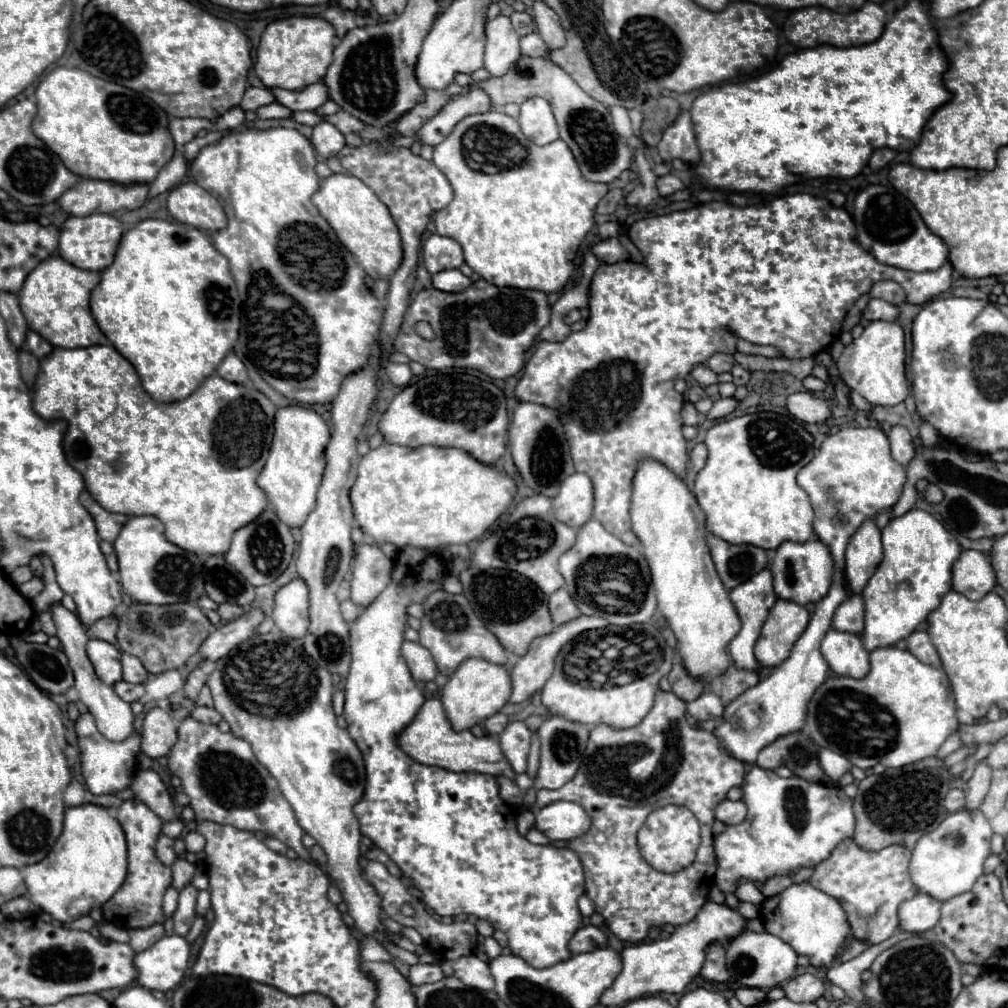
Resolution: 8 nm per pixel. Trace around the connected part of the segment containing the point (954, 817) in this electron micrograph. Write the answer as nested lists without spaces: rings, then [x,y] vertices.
[[[954,812],[930,834],[924,834],[912,850],[910,878],[920,892],[934,896],[936,900],[950,900],[962,892],[968,892],[982,876],[982,864],[990,856],[992,828],[988,818],[980,812]]]

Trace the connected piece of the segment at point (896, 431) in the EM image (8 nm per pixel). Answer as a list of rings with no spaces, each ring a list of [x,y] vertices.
[[[892,426],[888,438],[890,438],[890,448],[892,448],[892,458],[898,464],[908,466],[910,460],[916,456],[912,434],[904,426]]]

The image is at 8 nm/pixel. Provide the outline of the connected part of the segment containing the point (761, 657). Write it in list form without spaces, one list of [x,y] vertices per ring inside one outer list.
[[[778,598],[772,606],[768,620],[762,628],[762,638],[758,640],[754,654],[758,662],[766,668],[774,668],[790,656],[796,640],[802,636],[810,622],[810,614],[804,606]]]

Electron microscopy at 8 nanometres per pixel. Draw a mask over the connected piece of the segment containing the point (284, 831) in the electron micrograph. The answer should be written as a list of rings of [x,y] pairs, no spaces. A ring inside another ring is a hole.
[[[186,718],[178,728],[178,742],[170,750],[168,768],[182,780],[184,794],[190,798],[198,822],[210,820],[230,824],[238,830],[274,836],[300,858],[310,860],[308,850],[302,846],[304,830],[300,828],[290,802],[280,792],[270,772],[256,760],[246,740],[236,738],[232,732],[220,732],[214,724]]]

